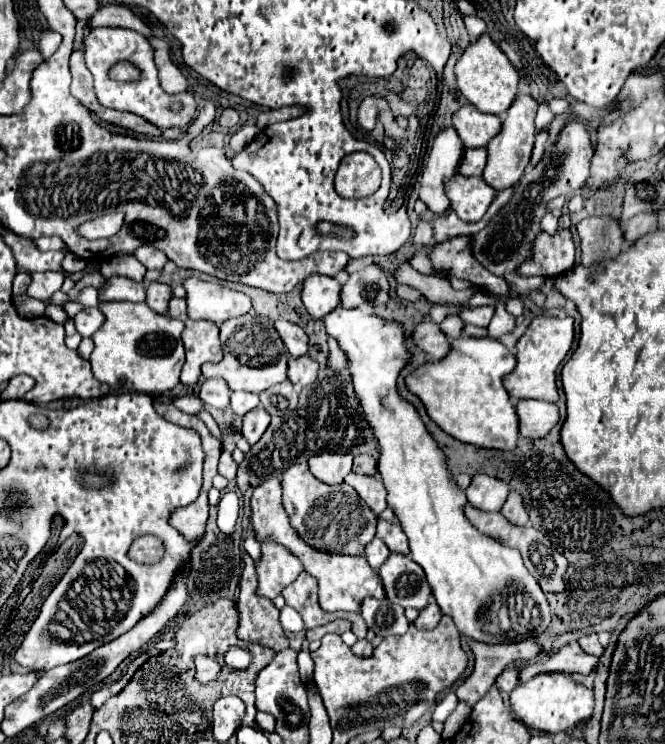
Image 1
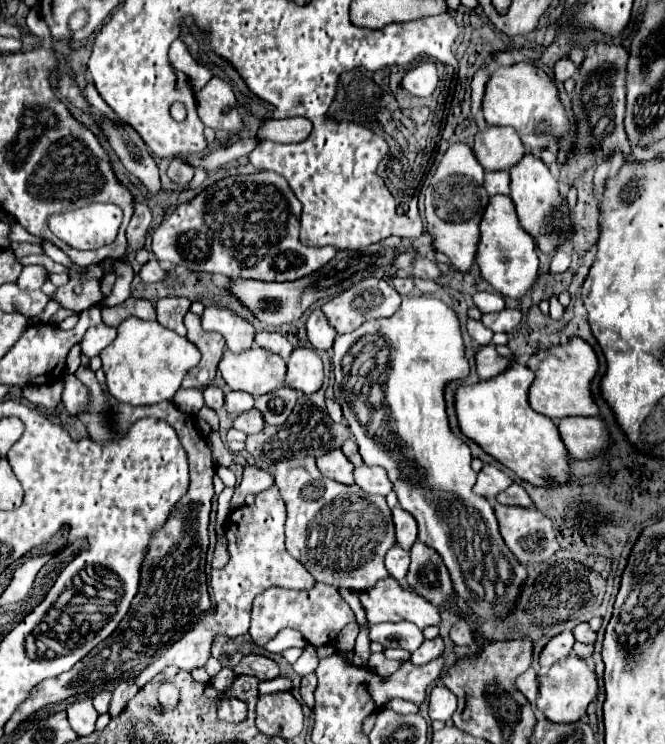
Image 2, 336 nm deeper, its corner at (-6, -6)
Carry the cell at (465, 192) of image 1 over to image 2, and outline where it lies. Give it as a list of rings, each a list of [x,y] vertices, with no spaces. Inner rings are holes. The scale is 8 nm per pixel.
[[[492,195],[480,221],[476,263],[482,277],[504,297],[520,301],[538,283],[538,257],[532,237],[520,227],[514,203],[508,195]]]

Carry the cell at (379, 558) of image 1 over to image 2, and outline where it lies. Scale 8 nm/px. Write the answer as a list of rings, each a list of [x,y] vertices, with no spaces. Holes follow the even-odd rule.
[[[394,545],[388,553],[386,553],[386,569],[392,577],[396,577],[396,581],[404,583],[406,579],[406,571],[408,571],[408,563],[410,563],[410,555],[400,549],[398,545]]]

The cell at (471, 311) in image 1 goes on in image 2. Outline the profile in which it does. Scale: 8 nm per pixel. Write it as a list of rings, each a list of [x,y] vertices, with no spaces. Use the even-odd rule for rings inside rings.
[[[504,309],[500,313],[482,315],[484,327],[492,329],[494,333],[510,333],[512,329],[516,329],[520,319],[522,319],[522,313],[518,309]]]

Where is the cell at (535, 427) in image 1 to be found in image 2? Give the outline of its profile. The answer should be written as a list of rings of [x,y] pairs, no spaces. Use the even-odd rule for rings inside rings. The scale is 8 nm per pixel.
[[[564,417],[558,421],[558,433],[574,459],[596,457],[608,445],[608,431],[598,417]]]

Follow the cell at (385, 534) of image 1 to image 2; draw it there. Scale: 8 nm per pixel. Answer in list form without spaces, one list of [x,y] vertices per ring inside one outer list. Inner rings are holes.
[[[394,507],[392,509],[392,519],[394,519],[394,525],[396,525],[396,543],[402,549],[410,551],[410,547],[418,539],[418,527],[416,527],[414,517],[410,517],[410,513],[406,513],[400,507]]]

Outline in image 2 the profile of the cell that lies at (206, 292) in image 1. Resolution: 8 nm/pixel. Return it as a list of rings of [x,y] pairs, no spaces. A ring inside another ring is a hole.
[[[218,305],[206,307],[202,313],[202,327],[220,333],[232,353],[242,353],[254,345],[254,325],[230,309]]]

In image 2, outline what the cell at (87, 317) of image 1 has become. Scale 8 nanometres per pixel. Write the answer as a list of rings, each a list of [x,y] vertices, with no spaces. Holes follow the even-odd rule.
[[[100,323],[100,325],[96,325],[96,327],[90,327],[90,329],[84,333],[82,341],[80,341],[82,353],[84,353],[86,357],[94,357],[94,355],[98,355],[104,347],[108,347],[108,345],[114,341],[114,337],[116,337],[116,329],[114,329],[114,327],[108,327],[108,325],[104,325],[104,323]]]

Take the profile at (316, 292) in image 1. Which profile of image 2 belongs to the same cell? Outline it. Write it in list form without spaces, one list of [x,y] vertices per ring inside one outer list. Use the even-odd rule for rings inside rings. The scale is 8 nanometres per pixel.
[[[322,309],[312,311],[312,315],[308,317],[308,323],[306,323],[306,329],[308,329],[308,339],[314,345],[314,349],[328,351],[332,347],[334,337],[336,337],[336,329],[328,323]]]

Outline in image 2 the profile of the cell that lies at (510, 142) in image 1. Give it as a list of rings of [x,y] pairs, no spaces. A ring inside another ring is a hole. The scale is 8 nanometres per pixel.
[[[526,153],[522,157],[522,161],[518,161],[514,165],[514,169],[510,169],[510,197],[516,205],[520,225],[530,235],[536,237],[540,251],[552,253],[558,245],[564,243],[564,239],[568,237],[568,231],[570,231],[570,217],[562,215],[562,213],[556,215],[556,211],[562,209],[564,199],[558,197],[558,183],[540,157]]]

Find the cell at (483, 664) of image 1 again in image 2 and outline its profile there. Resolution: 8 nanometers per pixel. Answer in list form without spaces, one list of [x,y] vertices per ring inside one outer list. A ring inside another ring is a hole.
[[[460,619],[460,621],[452,627],[452,631],[450,631],[450,639],[452,639],[456,645],[462,645],[462,647],[470,647],[470,645],[474,643],[472,631],[468,629],[468,625],[466,625],[464,619]]]

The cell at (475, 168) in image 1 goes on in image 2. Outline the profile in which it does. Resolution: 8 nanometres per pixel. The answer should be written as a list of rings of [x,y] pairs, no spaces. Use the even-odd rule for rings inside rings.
[[[488,171],[484,177],[484,189],[488,191],[488,195],[508,195],[508,185],[510,185],[510,175],[506,171]]]

